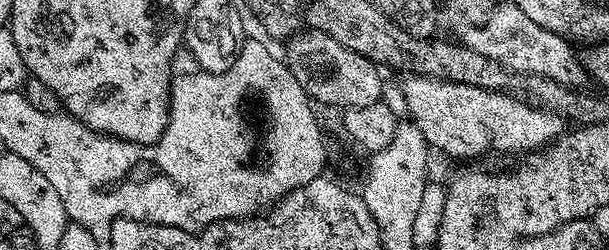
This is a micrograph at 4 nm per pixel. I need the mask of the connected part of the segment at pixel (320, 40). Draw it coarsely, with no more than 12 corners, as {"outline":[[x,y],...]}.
{"outline":[[302,30],[284,63],[311,101],[379,103],[379,65],[336,38]]}

